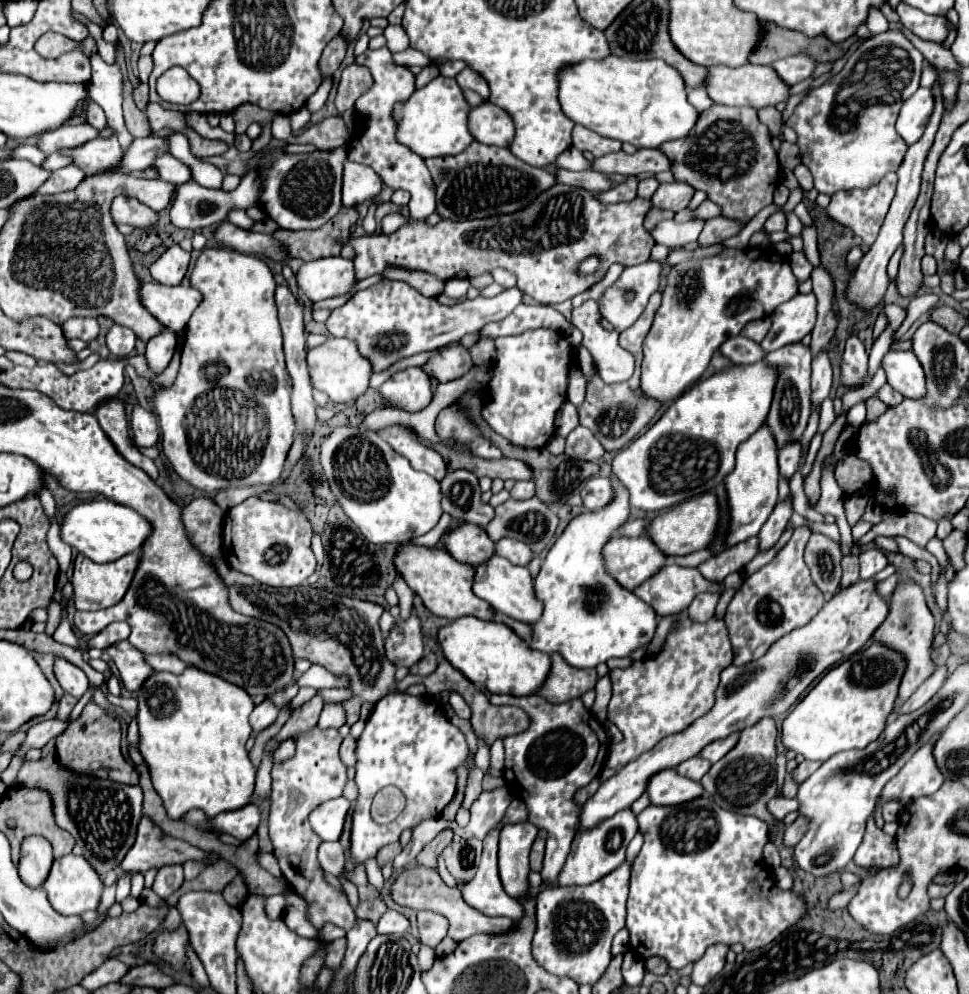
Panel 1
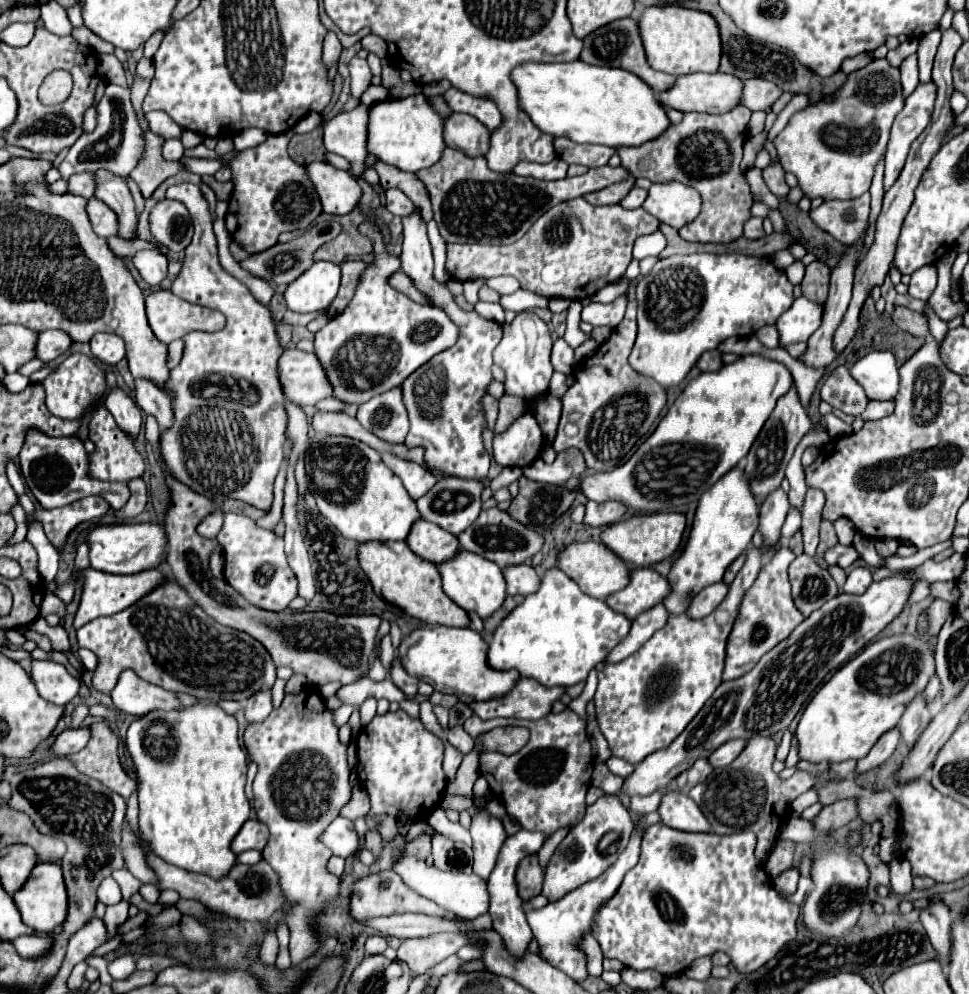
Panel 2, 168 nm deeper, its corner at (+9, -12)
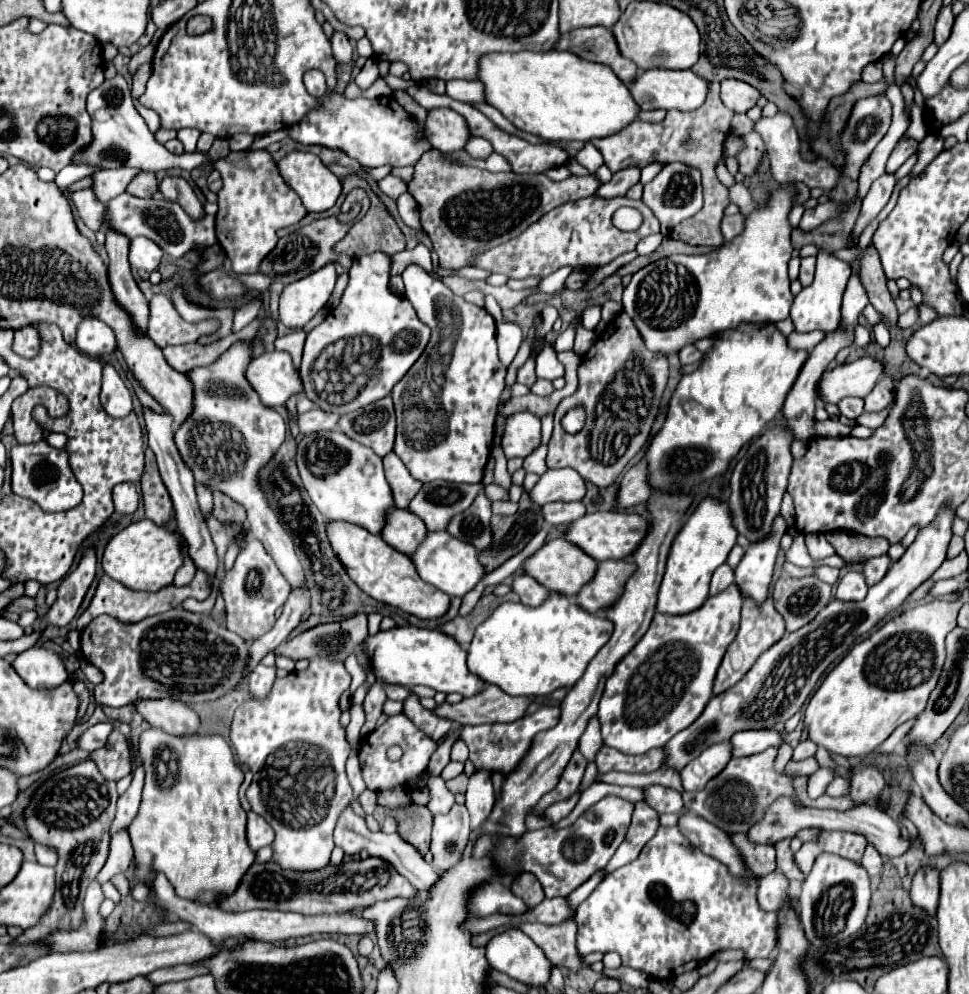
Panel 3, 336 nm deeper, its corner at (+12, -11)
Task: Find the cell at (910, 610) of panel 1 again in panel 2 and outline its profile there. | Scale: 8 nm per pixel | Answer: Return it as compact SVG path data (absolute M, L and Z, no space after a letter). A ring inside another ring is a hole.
M924 694L916 696L916 700L906 708L898 728L900 728L900 738L906 742L908 748L912 748L916 744L916 740L920 738L920 734L924 732L924 728L930 722L930 714L928 714L928 704L924 702Z

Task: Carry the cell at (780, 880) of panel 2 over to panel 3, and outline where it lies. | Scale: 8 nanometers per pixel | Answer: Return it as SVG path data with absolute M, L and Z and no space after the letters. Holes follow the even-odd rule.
M773 871L759 881L757 901L765 911L781 911L787 905L789 895L791 895L789 879L785 879L781 871Z

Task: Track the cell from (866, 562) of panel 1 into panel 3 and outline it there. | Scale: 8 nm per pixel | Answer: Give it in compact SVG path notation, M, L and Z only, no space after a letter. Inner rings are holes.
M847 571L843 575L843 579L839 581L837 585L837 591L835 591L835 597L837 599L843 599L843 601L859 601L859 599L865 599L867 595L867 583L865 583L865 577L861 571Z

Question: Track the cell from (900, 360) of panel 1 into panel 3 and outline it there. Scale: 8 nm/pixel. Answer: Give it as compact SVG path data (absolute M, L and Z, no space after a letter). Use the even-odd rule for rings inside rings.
M861 357L853 363L837 365L833 371L825 371L821 377L821 399L829 403L837 403L849 395L865 399L883 377L883 369L885 363L875 357Z

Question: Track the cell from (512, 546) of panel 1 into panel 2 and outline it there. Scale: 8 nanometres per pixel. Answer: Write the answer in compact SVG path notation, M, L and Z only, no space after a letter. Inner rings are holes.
M520 564L520 566L512 566L504 570L504 578L506 578L506 586L508 586L508 594L522 594L522 596L530 596L540 588L540 576L534 572L534 568Z

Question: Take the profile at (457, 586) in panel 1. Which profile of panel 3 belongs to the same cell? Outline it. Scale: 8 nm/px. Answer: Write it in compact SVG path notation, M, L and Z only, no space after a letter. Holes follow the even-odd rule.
M331 521L327 525L327 535L349 577L375 601L399 607L401 611L419 619L439 619L449 611L449 595L437 591L435 587L429 587L429 583L417 575L413 559L389 547L379 535L369 535L369 531L359 525L339 521Z

